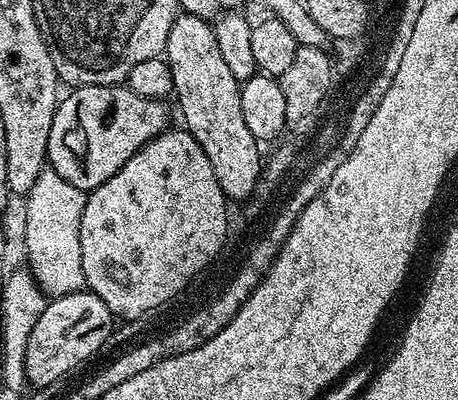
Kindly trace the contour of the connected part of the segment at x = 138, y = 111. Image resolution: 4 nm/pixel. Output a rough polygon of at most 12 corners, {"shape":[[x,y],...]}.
{"shape":[[79,85],[57,102],[48,164],[98,189],[170,128],[164,100]]}

